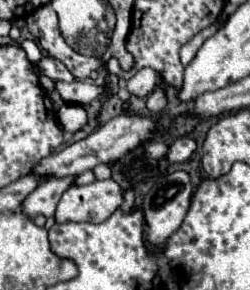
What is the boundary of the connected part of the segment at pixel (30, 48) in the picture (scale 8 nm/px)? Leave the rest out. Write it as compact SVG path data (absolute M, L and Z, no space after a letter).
M24 40L20 45L32 63L38 63L42 59L41 51L34 41Z

